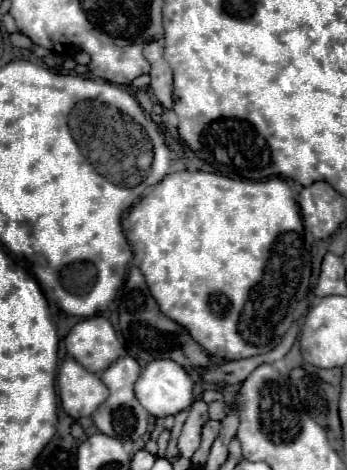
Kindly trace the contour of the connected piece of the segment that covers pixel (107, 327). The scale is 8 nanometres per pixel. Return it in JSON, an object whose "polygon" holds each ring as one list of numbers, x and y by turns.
{"polygon":[[103,316,77,322,67,334,65,346,69,356,93,372,101,372,117,358,125,356,125,348,121,346,115,328]]}

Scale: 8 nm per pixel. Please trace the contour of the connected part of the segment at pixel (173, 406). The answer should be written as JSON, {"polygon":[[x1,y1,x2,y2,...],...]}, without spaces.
{"polygon":[[169,358,153,360,135,382,135,396,153,416,177,414,193,404,193,382,183,366]]}

